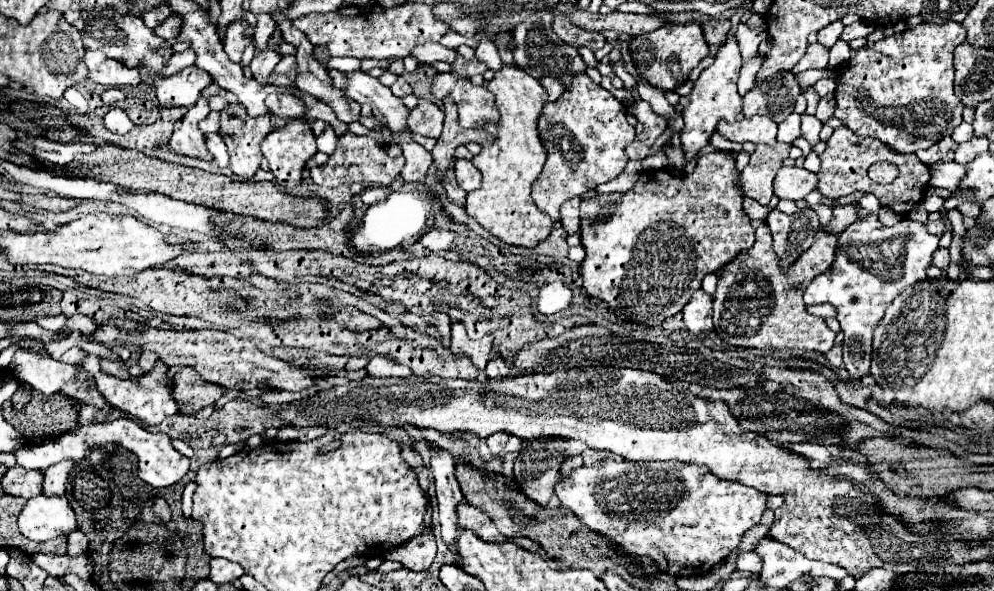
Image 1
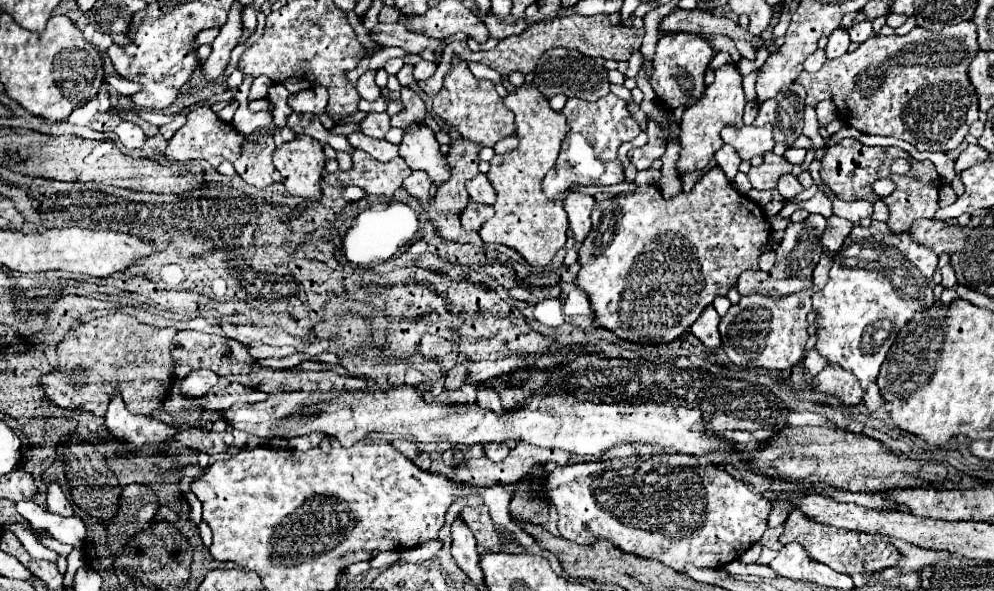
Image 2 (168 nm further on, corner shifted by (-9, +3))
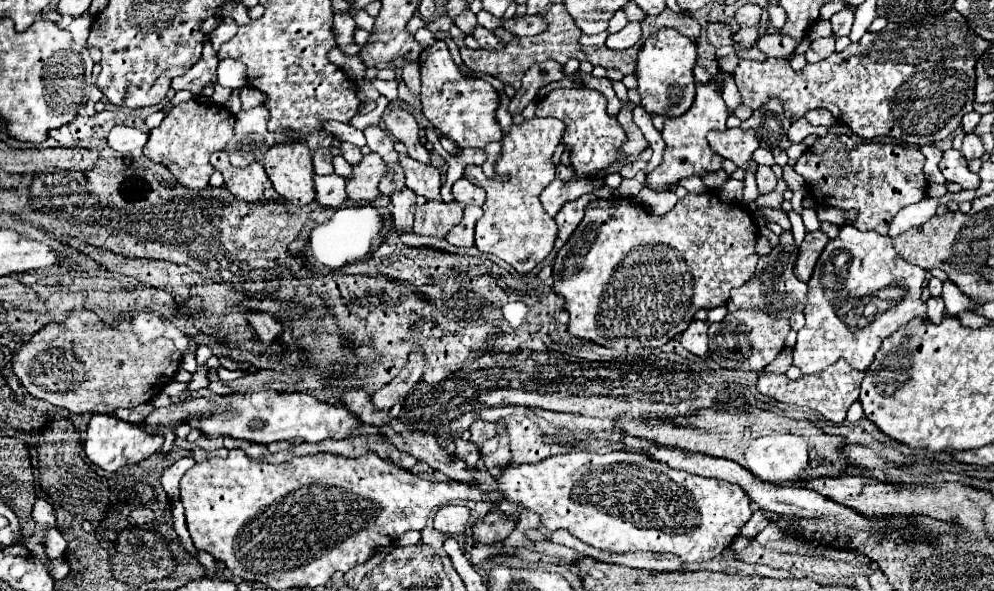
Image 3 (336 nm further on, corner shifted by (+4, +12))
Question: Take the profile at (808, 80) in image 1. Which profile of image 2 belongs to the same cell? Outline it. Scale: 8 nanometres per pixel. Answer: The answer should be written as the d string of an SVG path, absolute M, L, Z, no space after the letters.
M962 21L958 25L948 25L944 27L942 31L938 33L932 33L928 29L920 29L920 27L914 27L908 35L892 35L892 37L884 37L884 35L874 35L870 37L868 41L860 43L860 47L854 51L854 53L846 53L838 59L830 59L822 65L820 71L816 73L808 73L808 71L802 71L802 75L796 79L796 83L800 83L804 89L806 89L806 105L808 107L816 107L820 101L824 99L830 99L834 105L836 105L836 113L838 113L838 119L844 121L844 125L850 125L850 127L856 127L858 131L866 133L866 135L890 135L890 137L898 137L898 139L904 139L908 143L912 143L918 151L942 151L942 153L948 153L952 149L956 149L964 137L968 135L968 129L970 125L978 119L978 95L976 95L976 89L972 87L970 79L968 79L968 67L972 63L972 59L976 57L978 53L978 41L976 41L976 25L972 21Z

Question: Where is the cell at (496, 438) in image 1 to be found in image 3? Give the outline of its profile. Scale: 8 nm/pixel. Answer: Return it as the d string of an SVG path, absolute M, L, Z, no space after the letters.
M457 438L457 442L455 442L457 446L455 446L455 454L459 456L459 458L463 458L469 466L477 466L477 460L481 458L481 454L479 454L479 446L475 444L475 442L471 442L471 440L463 440L463 438Z

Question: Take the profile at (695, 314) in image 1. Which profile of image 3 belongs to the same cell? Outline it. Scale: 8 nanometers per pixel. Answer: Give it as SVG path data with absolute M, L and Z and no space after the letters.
M693 320L685 332L679 334L679 340L683 348L695 356L705 356L707 354L707 328L709 322L703 320Z

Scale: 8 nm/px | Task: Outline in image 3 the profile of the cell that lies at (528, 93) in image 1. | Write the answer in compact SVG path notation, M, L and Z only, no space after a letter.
M531 118L523 120L521 124L511 124L509 132L501 140L503 150L495 164L497 174L505 174L505 180L489 180L481 166L475 164L465 168L465 176L487 192L487 200L483 204L485 214L475 224L475 246L481 252L499 256L519 274L527 274L541 260L545 260L557 238L557 224L545 212L545 208L541 208L539 194L555 180L555 166L551 156L555 154L561 134L563 122L555 118Z

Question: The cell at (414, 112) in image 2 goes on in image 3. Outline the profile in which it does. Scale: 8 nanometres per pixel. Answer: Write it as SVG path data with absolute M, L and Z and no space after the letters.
M391 106L389 112L383 116L383 120L389 134L393 134L399 142L407 146L407 152L411 158L423 164L429 162L429 152L419 142L419 124L411 112L407 112L403 106Z

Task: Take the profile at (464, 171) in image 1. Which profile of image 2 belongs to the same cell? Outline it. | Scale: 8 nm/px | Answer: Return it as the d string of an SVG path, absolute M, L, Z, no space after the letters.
M478 173L472 181L466 183L466 187L468 187L470 197L476 203L482 203L482 205L494 205L496 203L496 193L494 193L494 189L492 189L492 185L484 173Z

